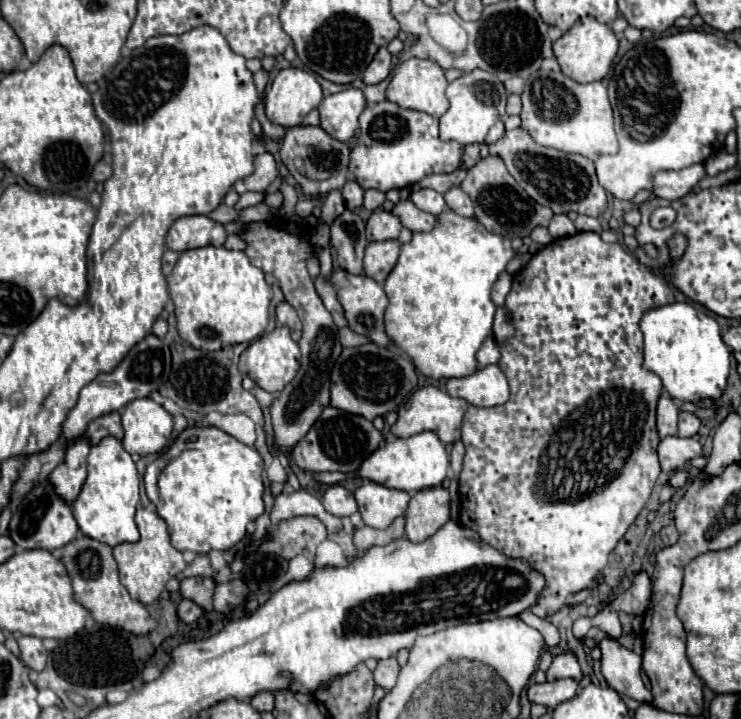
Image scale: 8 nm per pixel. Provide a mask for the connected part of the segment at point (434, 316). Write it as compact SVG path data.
M445 210L437 216L431 232L415 232L411 242L401 244L397 266L385 280L385 294L389 298L389 306L385 310L385 330L391 340L413 358L421 374L439 380L469 376L477 370L475 352L491 334L495 314L491 288L505 272L505 266L513 256L515 252L509 240L487 232L475 218L465 218L451 210Z

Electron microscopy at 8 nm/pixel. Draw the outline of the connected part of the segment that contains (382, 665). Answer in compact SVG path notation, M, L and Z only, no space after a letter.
M391 656L387 660L379 660L373 674L375 674L375 684L377 686L381 686L385 690L391 690L397 682L397 676L399 676L399 666L397 666L395 656Z

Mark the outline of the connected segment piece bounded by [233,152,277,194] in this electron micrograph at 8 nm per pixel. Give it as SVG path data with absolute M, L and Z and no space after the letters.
M269 152L265 154L259 154L255 158L255 170L253 174L249 174L247 178L239 180L233 188L239 192L239 194L245 194L245 192L265 192L267 186L277 178L277 166L275 166L275 160Z

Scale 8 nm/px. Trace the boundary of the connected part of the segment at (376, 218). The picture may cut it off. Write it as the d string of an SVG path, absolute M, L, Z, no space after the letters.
M375 210L367 222L367 240L369 242L383 242L393 240L401 232L401 222L387 210Z

